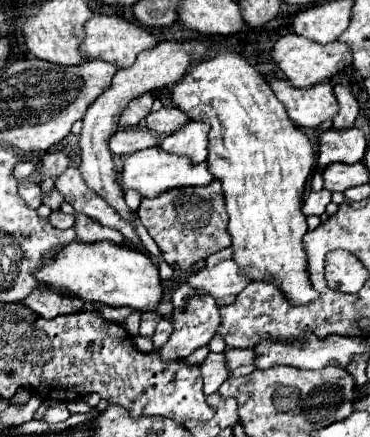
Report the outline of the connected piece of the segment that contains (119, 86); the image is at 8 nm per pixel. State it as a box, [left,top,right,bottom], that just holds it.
[80,41,208,223]

